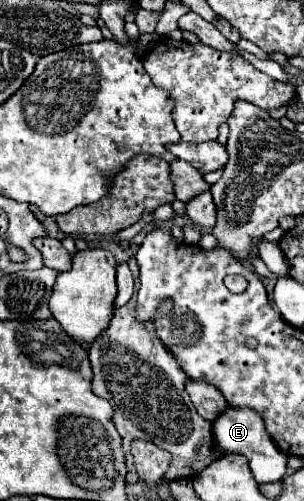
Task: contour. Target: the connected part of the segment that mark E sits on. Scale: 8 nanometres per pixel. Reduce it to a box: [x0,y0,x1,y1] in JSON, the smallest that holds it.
[213,407,287,483]

